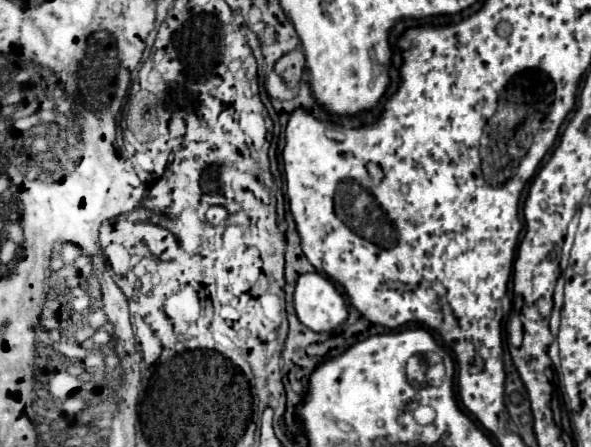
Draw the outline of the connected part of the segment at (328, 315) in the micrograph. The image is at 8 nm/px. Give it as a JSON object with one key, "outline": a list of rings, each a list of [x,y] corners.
{"outline":[[[301,274],[293,298],[295,314],[313,332],[333,332],[349,316],[347,302],[335,284],[321,274]]]}

